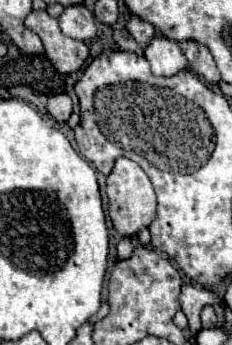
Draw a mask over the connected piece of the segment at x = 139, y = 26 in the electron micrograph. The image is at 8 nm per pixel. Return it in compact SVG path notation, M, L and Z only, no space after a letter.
M133 16L129 22L127 22L127 30L131 32L131 36L137 40L137 44L141 48L147 48L149 42L155 38L155 28L143 20L139 20L137 16Z

